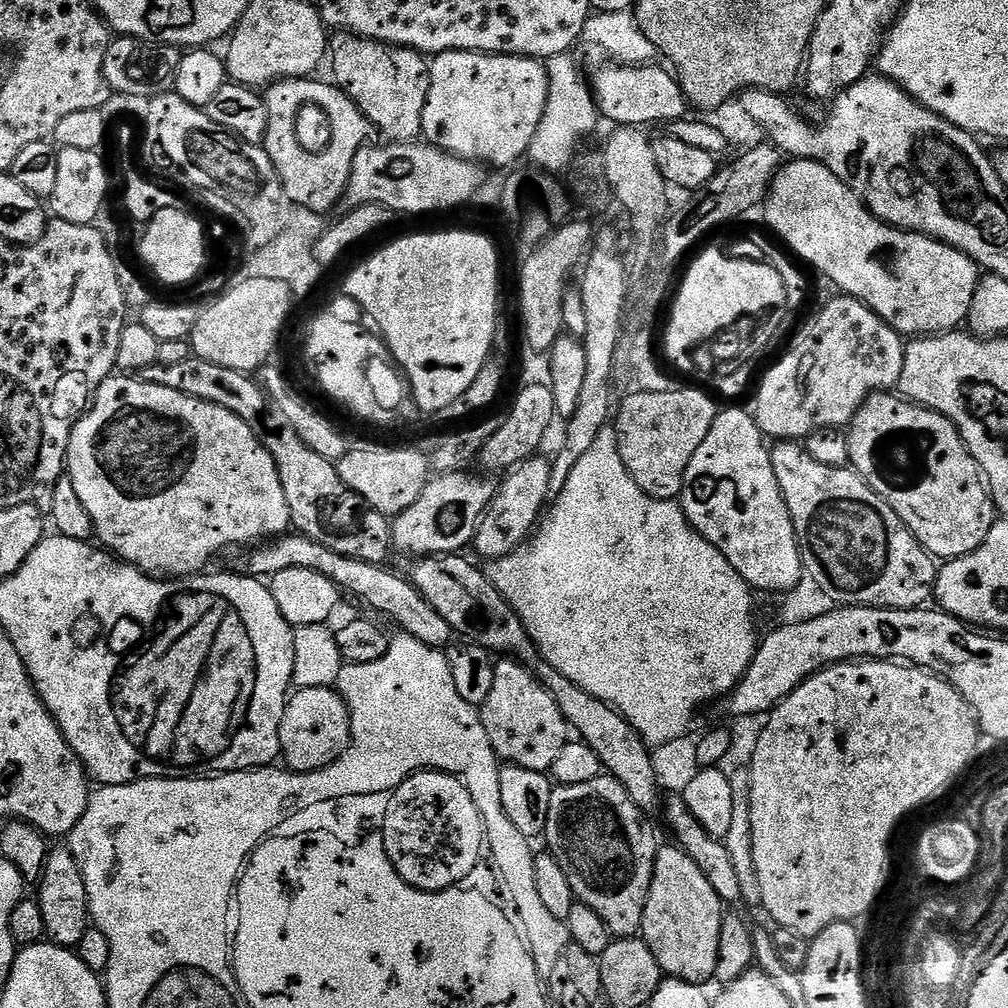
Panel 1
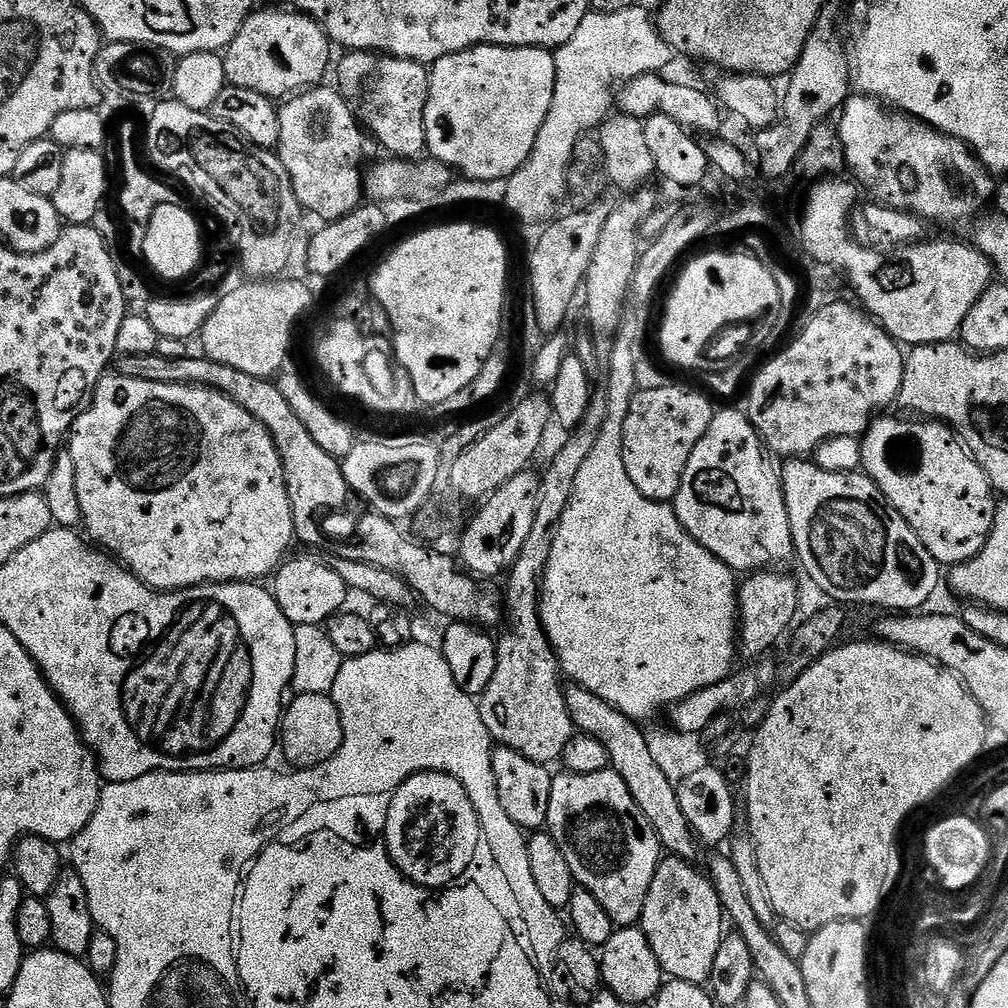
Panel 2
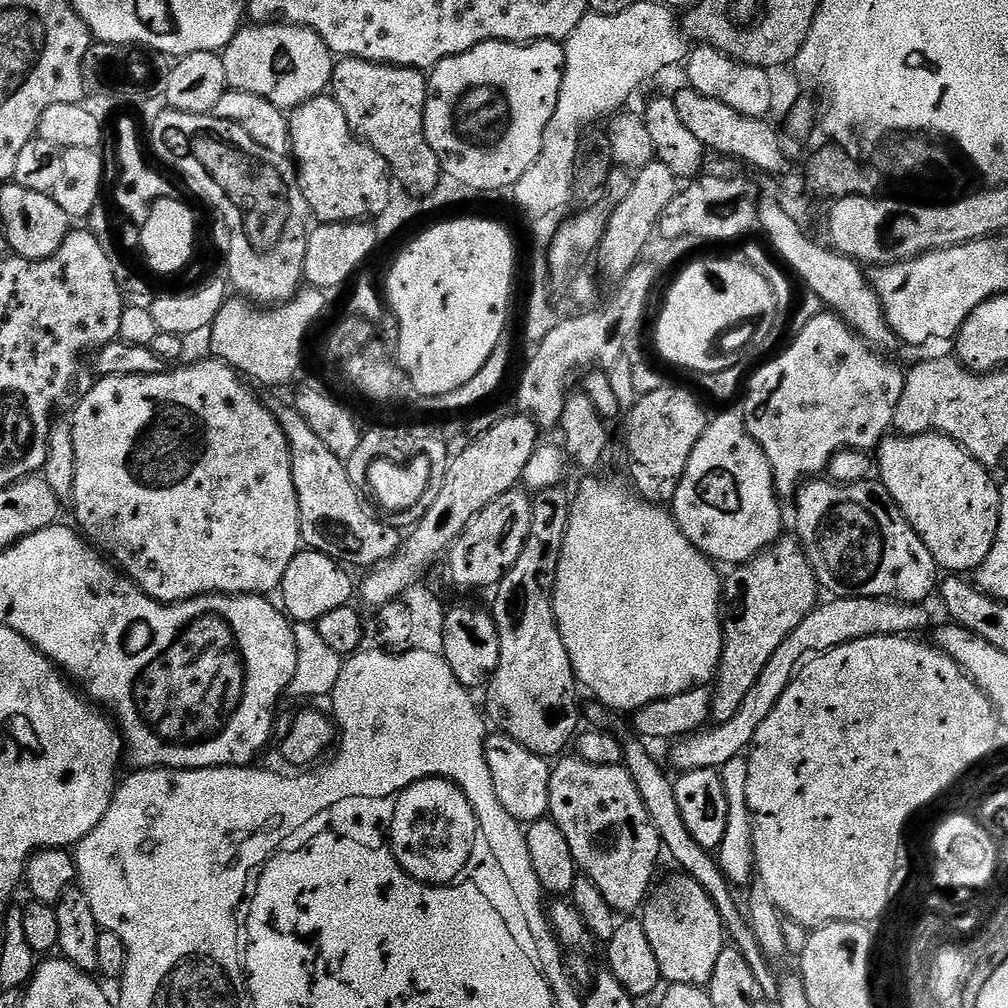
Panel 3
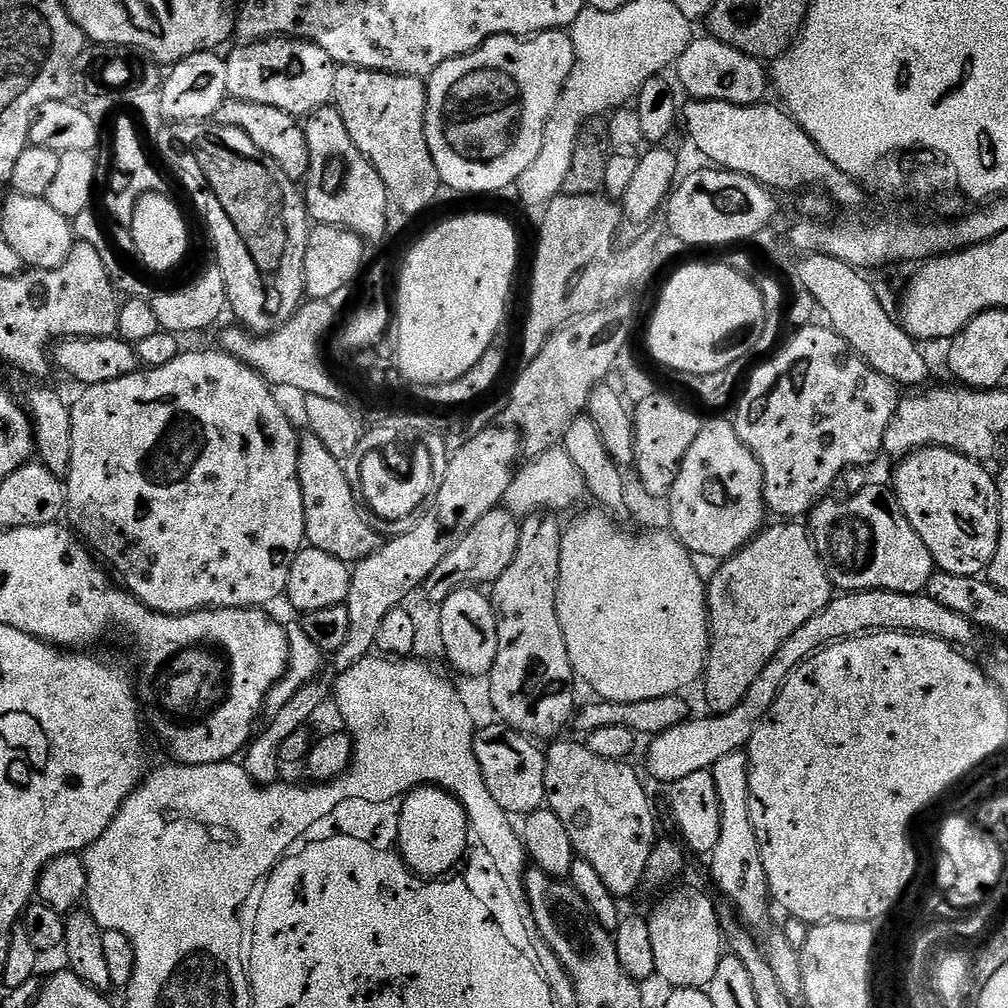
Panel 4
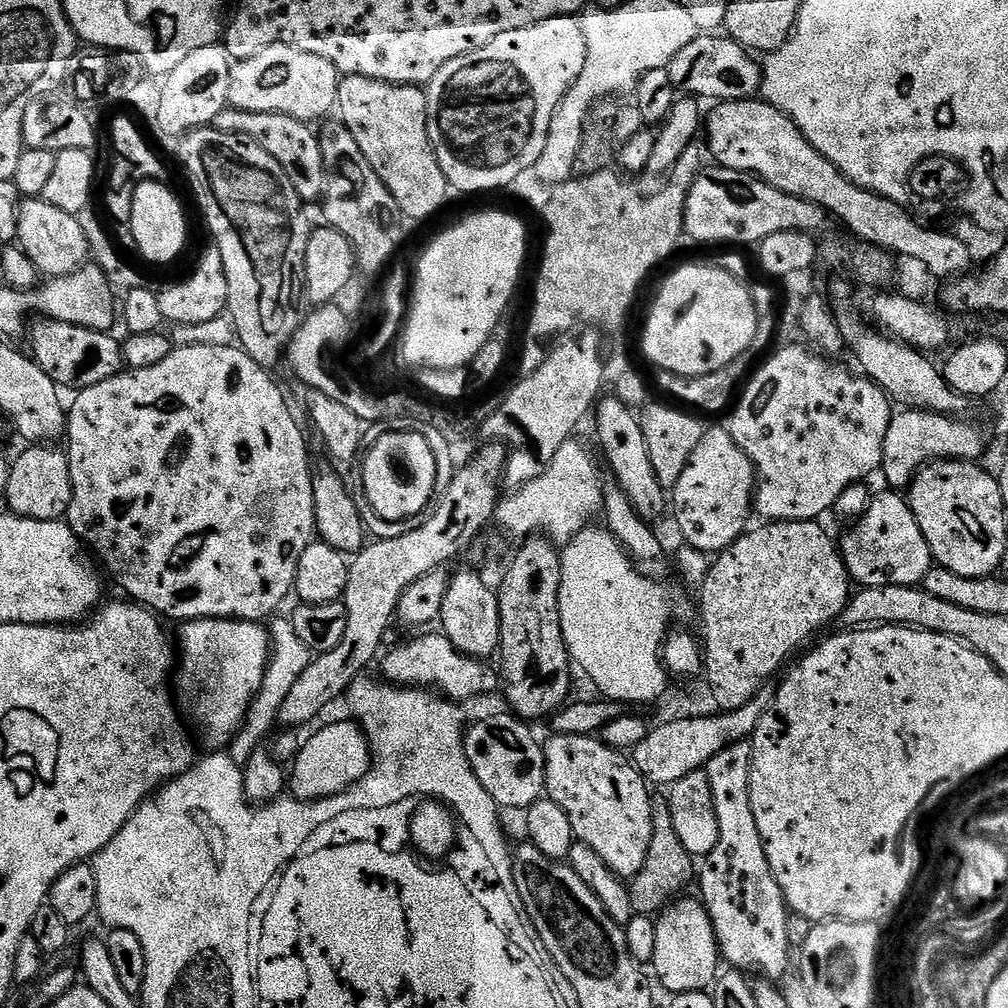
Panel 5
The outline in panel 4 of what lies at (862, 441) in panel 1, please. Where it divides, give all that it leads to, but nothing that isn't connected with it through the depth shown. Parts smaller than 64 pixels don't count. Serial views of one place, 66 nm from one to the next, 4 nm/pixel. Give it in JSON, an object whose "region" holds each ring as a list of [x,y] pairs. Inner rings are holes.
{"region":[[[920,448],[897,464],[900,465],[896,468],[894,483],[896,501],[914,526],[918,538],[926,542],[933,565],[950,574],[983,577],[1000,549],[1000,485],[997,477],[993,473],[991,476],[983,463],[948,448]]]}

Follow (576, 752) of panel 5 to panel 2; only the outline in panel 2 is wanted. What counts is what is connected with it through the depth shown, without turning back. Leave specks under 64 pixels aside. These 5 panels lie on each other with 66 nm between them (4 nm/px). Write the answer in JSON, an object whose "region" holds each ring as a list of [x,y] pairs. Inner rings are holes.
{"region":[[[611,767],[598,774],[574,774],[567,770],[561,773],[552,778],[546,830],[558,842],[558,850],[566,857],[577,885],[598,898],[613,925],[616,928],[639,925],[646,894],[650,894],[650,882],[654,882],[656,867],[662,859],[654,826],[646,822],[646,814],[630,798],[626,782]]]}

